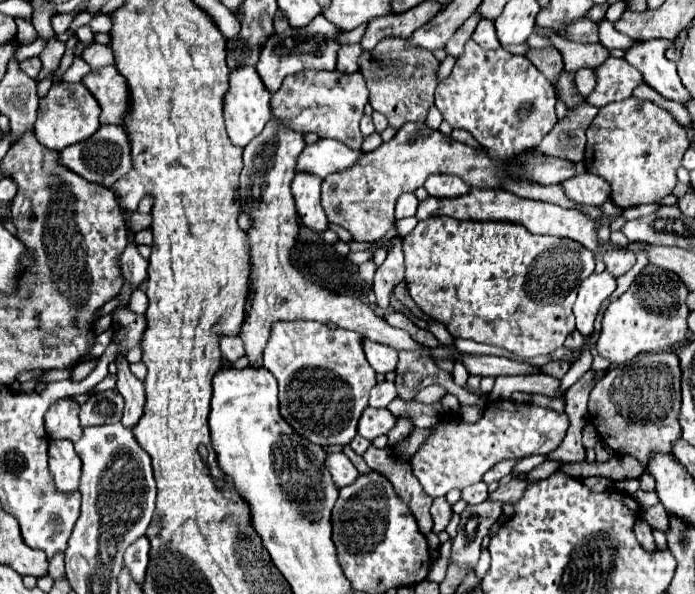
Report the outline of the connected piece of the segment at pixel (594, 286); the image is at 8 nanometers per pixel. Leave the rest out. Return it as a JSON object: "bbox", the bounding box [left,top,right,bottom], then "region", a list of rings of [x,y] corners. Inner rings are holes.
{"bbox":[573,272,617,336],"region":[[[609,272],[603,274],[591,274],[585,278],[579,286],[579,294],[573,306],[573,314],[577,318],[577,330],[587,336],[593,332],[593,322],[595,316],[599,314],[599,308],[603,300],[617,288],[615,278]]]}

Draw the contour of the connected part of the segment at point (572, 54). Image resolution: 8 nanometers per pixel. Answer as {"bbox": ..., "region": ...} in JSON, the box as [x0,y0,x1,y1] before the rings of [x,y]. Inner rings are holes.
{"bbox":[535,26,609,72],"region":[[[539,26],[535,28],[535,32],[541,36],[547,36],[553,42],[553,46],[563,54],[563,62],[565,62],[567,72],[577,72],[579,68],[587,65],[591,65],[591,69],[595,69],[609,56],[603,44],[575,44],[569,40],[561,40],[559,36],[549,34]]]}

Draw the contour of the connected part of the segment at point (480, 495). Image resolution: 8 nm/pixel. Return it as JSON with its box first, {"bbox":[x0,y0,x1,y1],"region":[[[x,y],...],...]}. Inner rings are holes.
{"bbox":[463,480,487,504],"region":[[[481,480],[477,484],[471,484],[463,490],[463,500],[467,504],[481,504],[487,500],[487,484]]]}

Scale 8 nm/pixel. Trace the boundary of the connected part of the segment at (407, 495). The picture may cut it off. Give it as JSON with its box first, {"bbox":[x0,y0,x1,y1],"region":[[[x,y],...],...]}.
{"bbox":[363,444,433,534],"region":[[[372,444],[363,454],[363,460],[371,470],[377,470],[391,480],[397,494],[409,504],[413,516],[417,518],[419,530],[423,534],[429,534],[433,530],[433,518],[429,514],[433,498],[425,494],[419,480],[413,476],[411,460],[405,456],[399,456],[395,452],[395,446],[377,449]]]}

